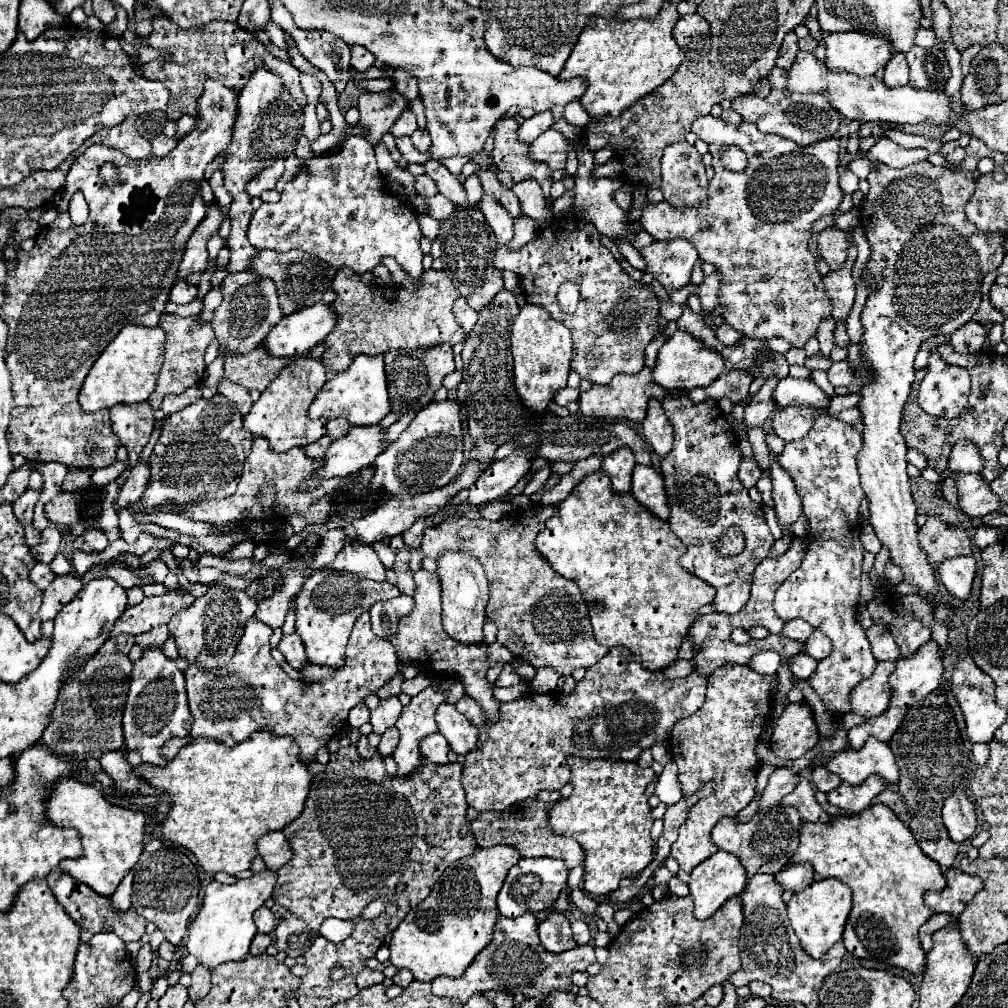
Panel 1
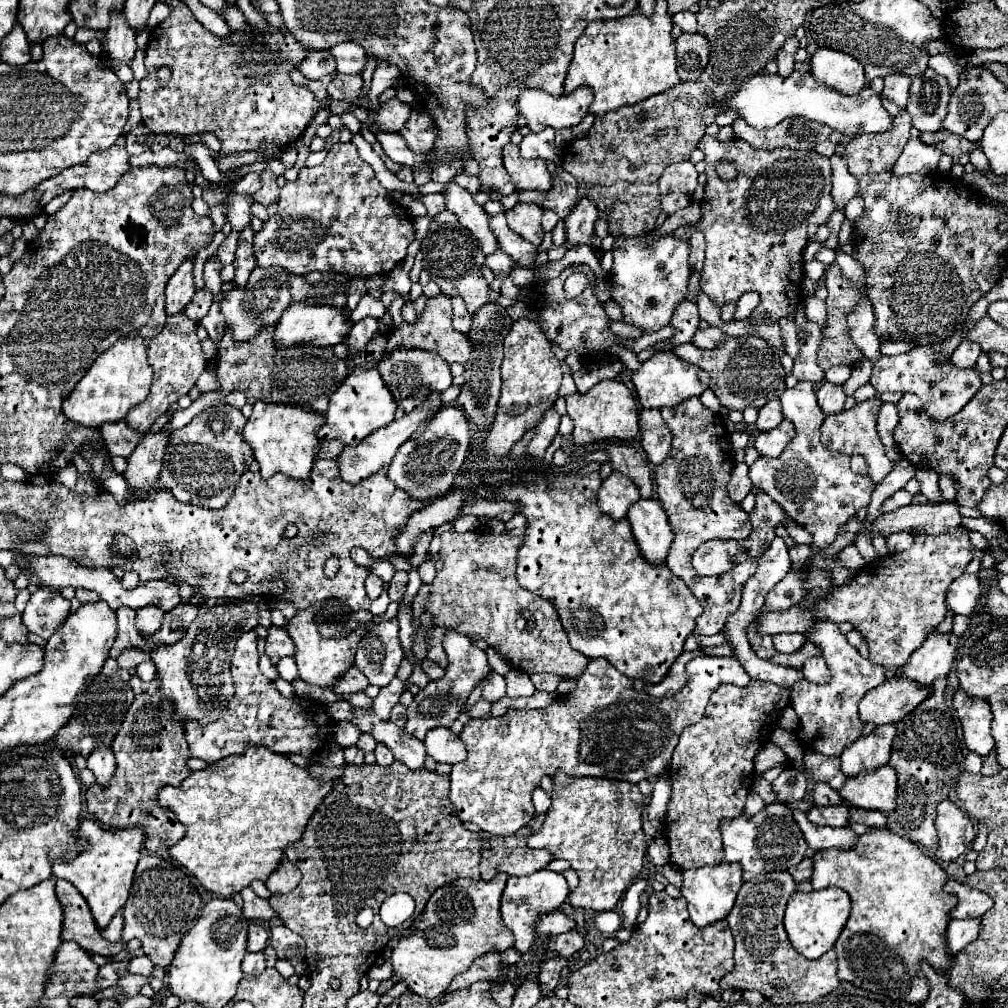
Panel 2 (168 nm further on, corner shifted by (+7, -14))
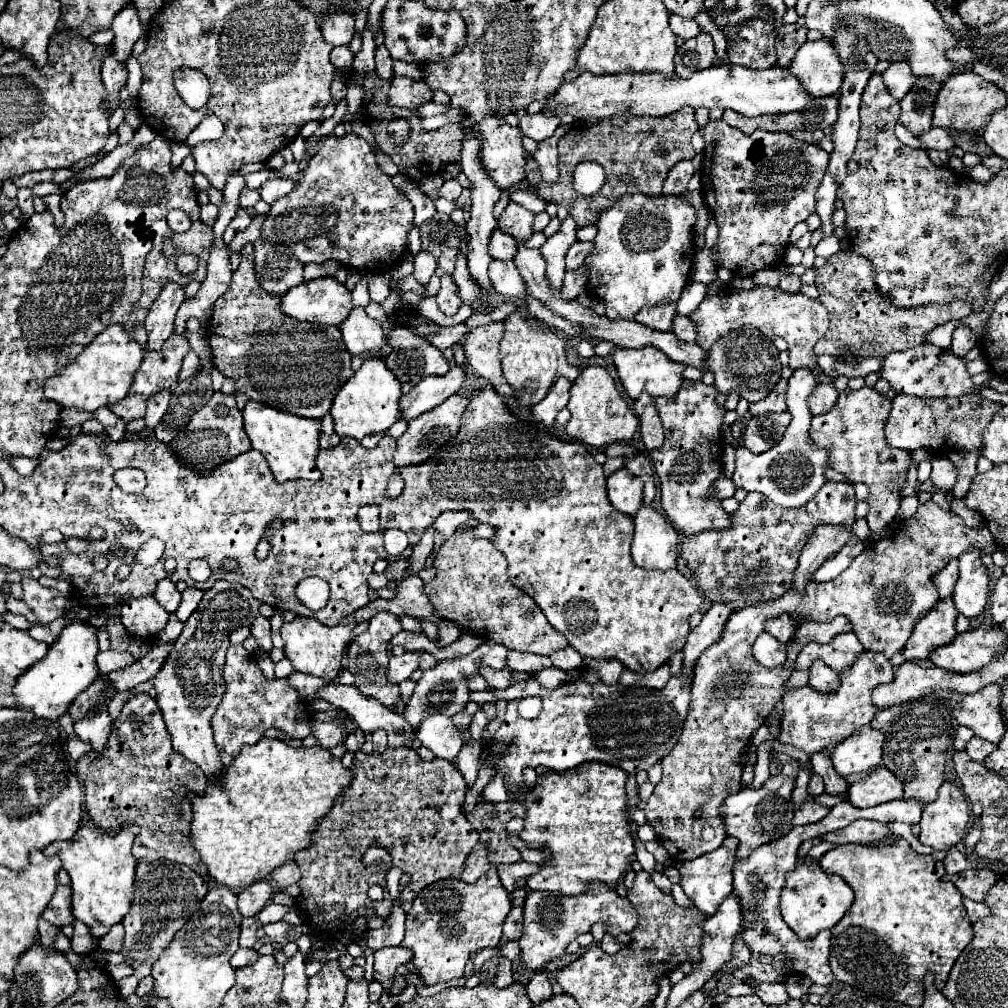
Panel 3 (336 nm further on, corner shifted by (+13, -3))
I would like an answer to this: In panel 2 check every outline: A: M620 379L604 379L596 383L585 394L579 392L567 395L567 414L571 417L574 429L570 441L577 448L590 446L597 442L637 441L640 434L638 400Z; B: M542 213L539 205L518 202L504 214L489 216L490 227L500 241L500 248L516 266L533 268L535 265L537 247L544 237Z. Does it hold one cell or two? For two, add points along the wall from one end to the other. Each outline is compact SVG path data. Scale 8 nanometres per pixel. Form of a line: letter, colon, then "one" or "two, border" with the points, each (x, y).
A: one
B: two, border (504, 213), (508, 226), (536, 248)

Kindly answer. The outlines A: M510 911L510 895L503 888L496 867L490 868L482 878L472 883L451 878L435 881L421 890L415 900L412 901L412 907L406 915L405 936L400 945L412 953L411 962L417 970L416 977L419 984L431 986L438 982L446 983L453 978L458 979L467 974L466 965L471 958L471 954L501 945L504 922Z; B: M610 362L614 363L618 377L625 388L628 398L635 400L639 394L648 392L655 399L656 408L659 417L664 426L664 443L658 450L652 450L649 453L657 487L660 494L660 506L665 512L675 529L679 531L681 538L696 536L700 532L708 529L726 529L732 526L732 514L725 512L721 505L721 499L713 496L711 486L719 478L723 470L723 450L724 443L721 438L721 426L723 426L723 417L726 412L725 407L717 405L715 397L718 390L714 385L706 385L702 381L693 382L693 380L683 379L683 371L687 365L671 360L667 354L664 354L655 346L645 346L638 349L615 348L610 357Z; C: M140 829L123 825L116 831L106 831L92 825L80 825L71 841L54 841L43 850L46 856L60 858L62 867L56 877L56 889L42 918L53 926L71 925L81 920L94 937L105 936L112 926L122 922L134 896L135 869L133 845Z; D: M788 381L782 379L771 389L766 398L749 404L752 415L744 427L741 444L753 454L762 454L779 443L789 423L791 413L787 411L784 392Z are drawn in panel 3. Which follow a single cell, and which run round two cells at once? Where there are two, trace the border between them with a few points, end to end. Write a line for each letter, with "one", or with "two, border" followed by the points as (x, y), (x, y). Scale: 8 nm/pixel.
A: one
B: two, border (683, 379), (680, 388), (673, 395), (667, 398), (657, 397), (655, 399)
C: two, border (61, 867), (70, 879), (71, 914), (76, 919)
D: two, border (786, 411), (769, 413), (752, 416)

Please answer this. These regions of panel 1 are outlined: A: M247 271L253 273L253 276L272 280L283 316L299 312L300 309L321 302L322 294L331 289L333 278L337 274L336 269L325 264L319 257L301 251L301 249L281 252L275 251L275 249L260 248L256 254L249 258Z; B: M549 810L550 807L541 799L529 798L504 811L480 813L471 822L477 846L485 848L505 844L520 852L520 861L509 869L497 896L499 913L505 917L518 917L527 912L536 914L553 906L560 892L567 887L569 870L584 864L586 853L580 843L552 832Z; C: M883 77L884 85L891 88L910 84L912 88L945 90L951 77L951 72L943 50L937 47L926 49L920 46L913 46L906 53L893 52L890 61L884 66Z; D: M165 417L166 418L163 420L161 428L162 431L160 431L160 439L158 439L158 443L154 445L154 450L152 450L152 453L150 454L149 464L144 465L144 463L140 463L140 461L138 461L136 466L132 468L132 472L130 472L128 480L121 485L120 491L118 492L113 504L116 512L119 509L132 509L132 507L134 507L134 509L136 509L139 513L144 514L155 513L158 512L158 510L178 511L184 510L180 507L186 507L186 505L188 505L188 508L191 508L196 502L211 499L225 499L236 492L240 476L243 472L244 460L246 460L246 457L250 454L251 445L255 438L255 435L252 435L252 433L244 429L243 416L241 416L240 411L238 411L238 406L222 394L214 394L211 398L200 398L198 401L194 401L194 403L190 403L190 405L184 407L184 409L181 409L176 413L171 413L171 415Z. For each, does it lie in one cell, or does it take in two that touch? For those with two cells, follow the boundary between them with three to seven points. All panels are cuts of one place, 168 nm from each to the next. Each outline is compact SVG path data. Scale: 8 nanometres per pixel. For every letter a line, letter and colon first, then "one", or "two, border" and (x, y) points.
A: one
B: two, border (521, 858), (536, 856), (560, 858), (568, 870)
C: two, border (905, 53), (904, 59), (907, 62), (909, 83)
D: two, border (149, 464), (149, 476), (145, 489), (133, 504), (134, 506)

